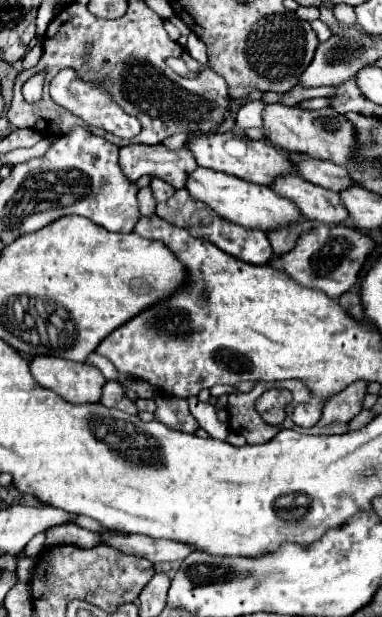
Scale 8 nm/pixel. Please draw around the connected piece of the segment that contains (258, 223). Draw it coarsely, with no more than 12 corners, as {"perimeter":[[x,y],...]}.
{"perimeter":[[197,167],[193,199],[223,219],[269,231],[303,215],[273,189]]}

